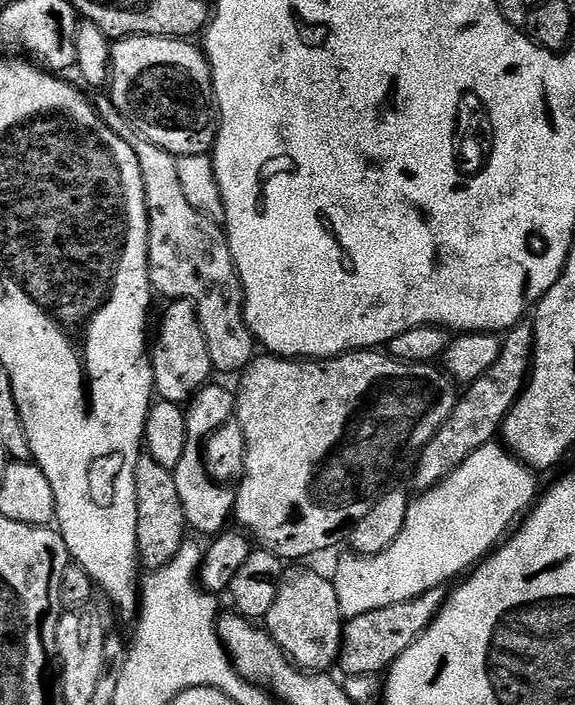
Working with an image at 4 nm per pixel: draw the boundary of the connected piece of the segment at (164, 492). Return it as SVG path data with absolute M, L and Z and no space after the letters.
M147 454L141 455L136 473L134 486L136 487L136 501L138 502L138 542L136 555L145 569L151 570L166 566L170 558L178 554L178 550L186 543L186 529L188 523L182 510L182 501L178 499L178 486L174 486L173 469L158 466L154 458Z

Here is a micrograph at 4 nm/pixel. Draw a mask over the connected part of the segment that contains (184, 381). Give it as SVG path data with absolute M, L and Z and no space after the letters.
M173 300L167 307L160 320L160 333L155 333L150 348L152 387L159 399L184 406L211 381L208 379L214 376L214 369L195 306L188 300Z

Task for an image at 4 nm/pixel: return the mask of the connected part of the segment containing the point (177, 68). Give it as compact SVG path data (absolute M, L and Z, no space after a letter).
M126 36L111 45L110 99L145 140L179 158L212 151L218 109L212 94L208 57L184 38Z

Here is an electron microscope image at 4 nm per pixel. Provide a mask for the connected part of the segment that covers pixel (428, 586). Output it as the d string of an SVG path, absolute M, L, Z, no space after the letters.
M503 443L474 450L440 485L409 503L402 534L389 548L373 556L347 554L337 562L334 583L340 615L350 621L358 614L413 600L475 569L505 539L518 517L531 509L538 496L536 476Z

